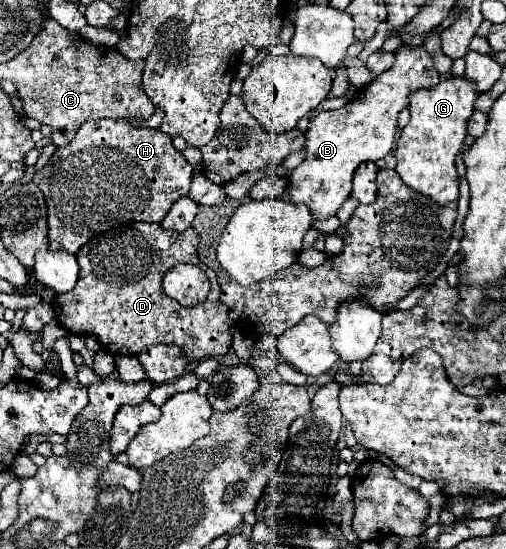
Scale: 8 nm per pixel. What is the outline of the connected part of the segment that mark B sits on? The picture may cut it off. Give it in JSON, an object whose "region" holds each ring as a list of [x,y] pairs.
{"region":[[[402,45],[394,55],[396,55],[394,67],[380,73],[366,87],[366,91],[356,93],[342,109],[318,113],[318,117],[312,119],[310,125],[308,125],[308,131],[306,131],[306,159],[288,177],[288,189],[290,189],[290,201],[308,205],[314,219],[328,219],[328,217],[336,215],[338,207],[350,197],[352,175],[362,161],[378,161],[378,159],[384,159],[392,151],[396,129],[398,129],[398,113],[404,107],[408,107],[408,95],[416,89],[434,87],[440,81],[440,75],[436,73],[436,69],[432,65],[432,59],[430,59],[428,51],[424,49],[424,45],[420,45],[420,47]]]}

